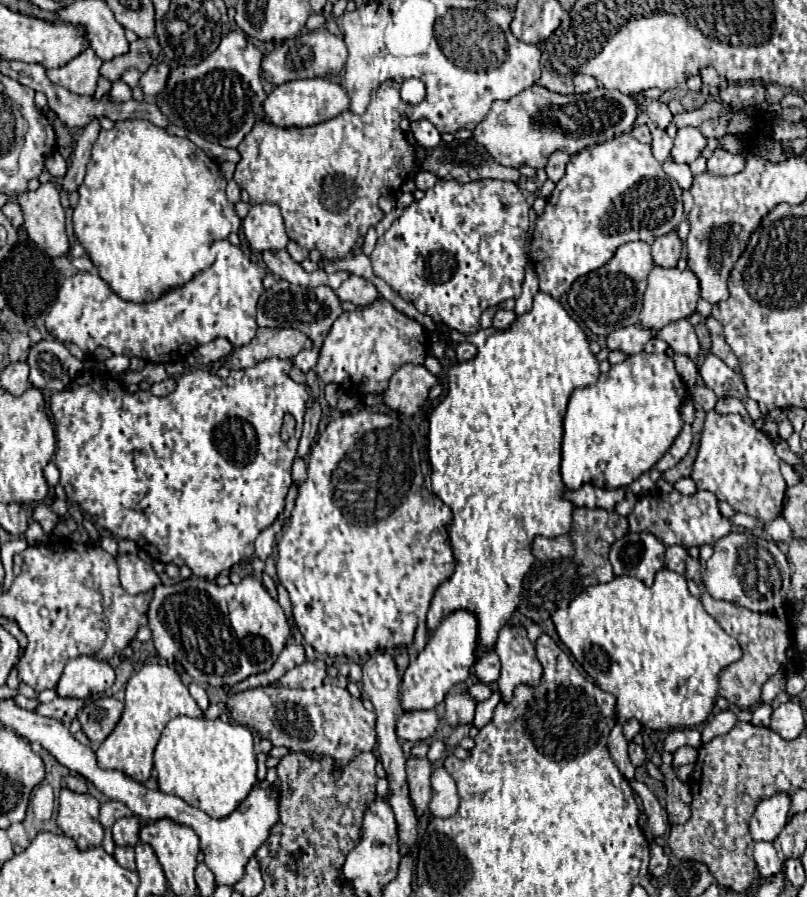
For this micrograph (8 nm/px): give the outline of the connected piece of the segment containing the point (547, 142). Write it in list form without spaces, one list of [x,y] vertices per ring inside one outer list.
[[[534,84],[510,100],[496,100],[490,106],[486,120],[472,130],[472,138],[488,148],[498,164],[514,168],[524,164],[532,168],[544,168],[556,150],[576,154],[586,146],[596,144],[596,140],[630,132],[636,116],[638,108],[634,100],[618,90],[596,88],[586,94],[562,96]]]

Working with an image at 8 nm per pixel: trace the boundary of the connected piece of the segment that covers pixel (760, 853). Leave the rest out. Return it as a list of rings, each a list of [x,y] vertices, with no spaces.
[[[756,842],[754,860],[756,860],[760,876],[766,878],[766,880],[784,870],[784,862],[778,858],[778,852],[772,846],[772,842]]]

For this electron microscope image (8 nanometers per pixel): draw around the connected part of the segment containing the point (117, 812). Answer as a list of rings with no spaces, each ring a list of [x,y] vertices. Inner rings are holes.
[[[108,800],[108,802],[102,804],[102,808],[100,808],[100,824],[102,824],[104,828],[112,828],[112,824],[114,824],[118,818],[124,818],[124,816],[132,816],[132,812],[130,812],[122,802]]]

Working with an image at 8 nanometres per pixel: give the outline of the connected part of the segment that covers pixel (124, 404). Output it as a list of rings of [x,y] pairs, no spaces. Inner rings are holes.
[[[268,358],[254,368],[246,370],[232,370],[226,380],[210,374],[208,370],[192,370],[186,372],[176,380],[176,390],[164,398],[154,396],[152,392],[138,390],[134,394],[126,392],[120,378],[110,376],[108,372],[94,370],[94,372],[82,372],[68,388],[54,392],[50,396],[50,410],[54,416],[54,432],[56,432],[56,456],[54,464],[60,470],[60,484],[66,490],[66,496],[70,502],[76,502],[90,518],[100,524],[102,528],[110,530],[118,538],[126,538],[136,542],[140,548],[144,548],[150,556],[156,560],[176,566],[190,566],[192,572],[200,578],[214,580],[218,574],[230,570],[234,564],[250,558],[254,554],[254,540],[256,536],[268,528],[278,514],[284,510],[284,498],[288,494],[288,488],[292,484],[292,462],[296,458],[296,448],[302,432],[302,420],[306,412],[306,400],[308,390],[304,384],[296,384],[288,372],[292,362],[280,360],[280,358]],[[284,414],[292,414],[296,418],[296,436],[290,440],[280,438],[280,428],[284,422]]]

